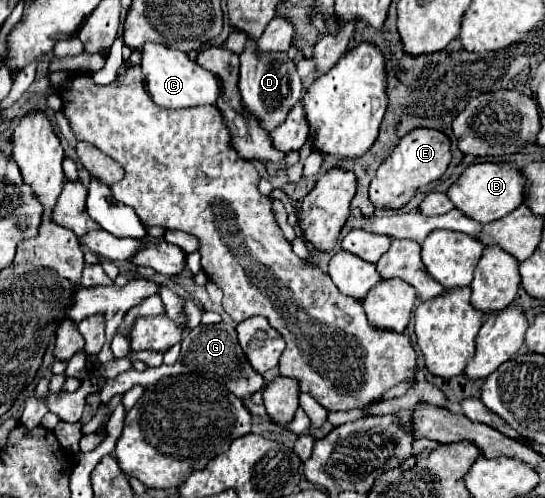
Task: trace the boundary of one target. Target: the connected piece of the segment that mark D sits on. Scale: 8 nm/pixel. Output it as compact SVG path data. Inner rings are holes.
M248 40L246 50L240 56L238 90L242 96L242 106L248 112L248 116L258 120L258 124L266 132L272 132L286 120L292 106L302 100L302 82L296 72L296 64L288 58L288 54L266 54L266 58L258 58L254 46L256 42Z

